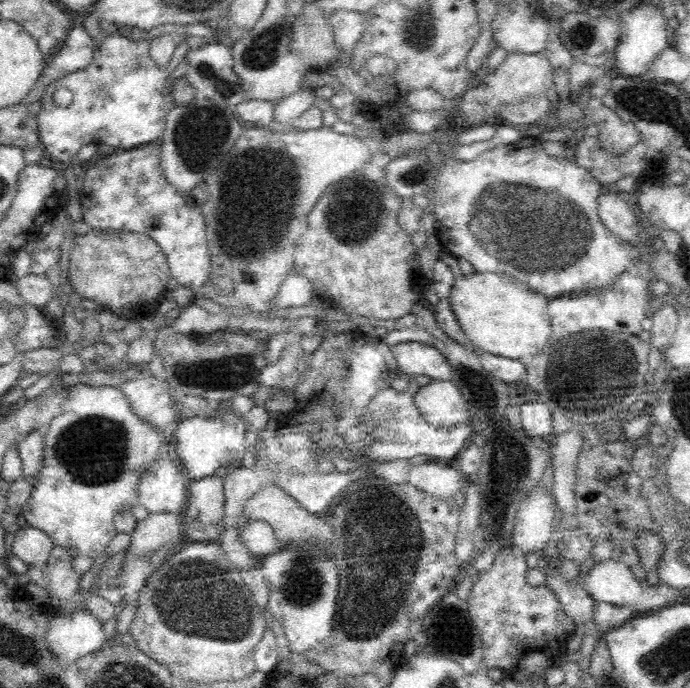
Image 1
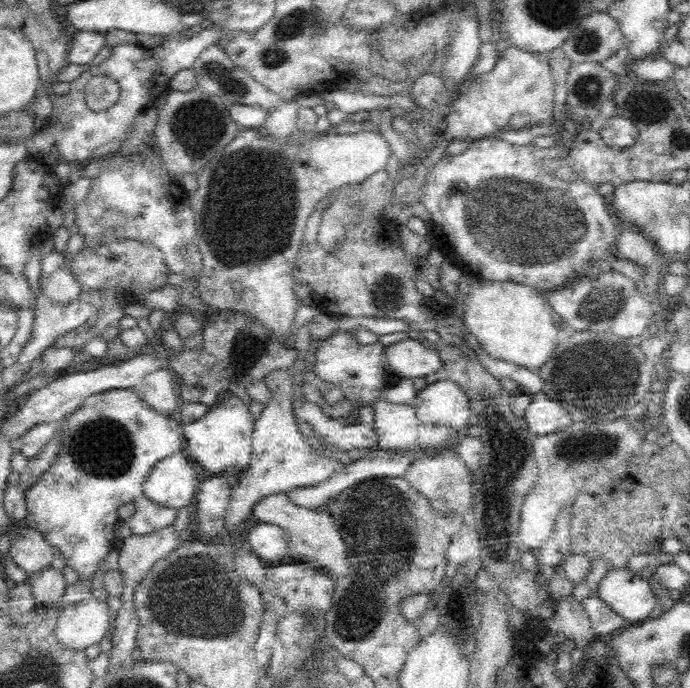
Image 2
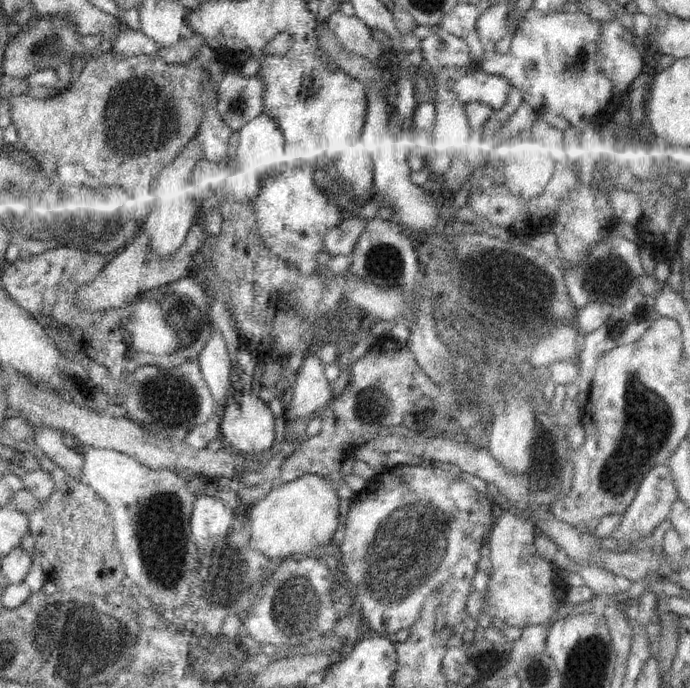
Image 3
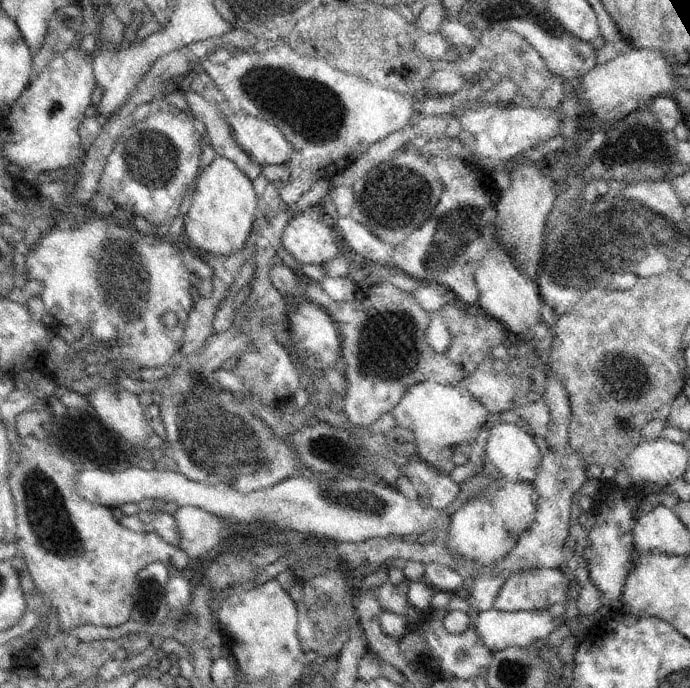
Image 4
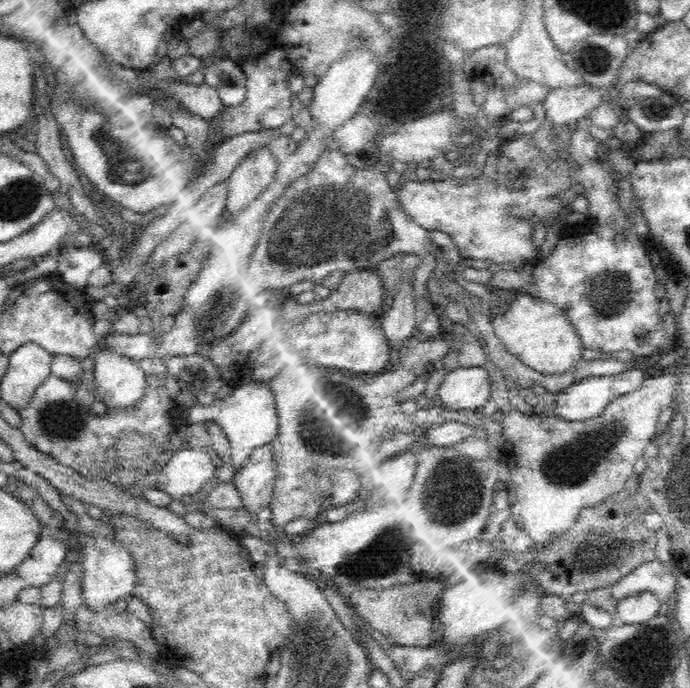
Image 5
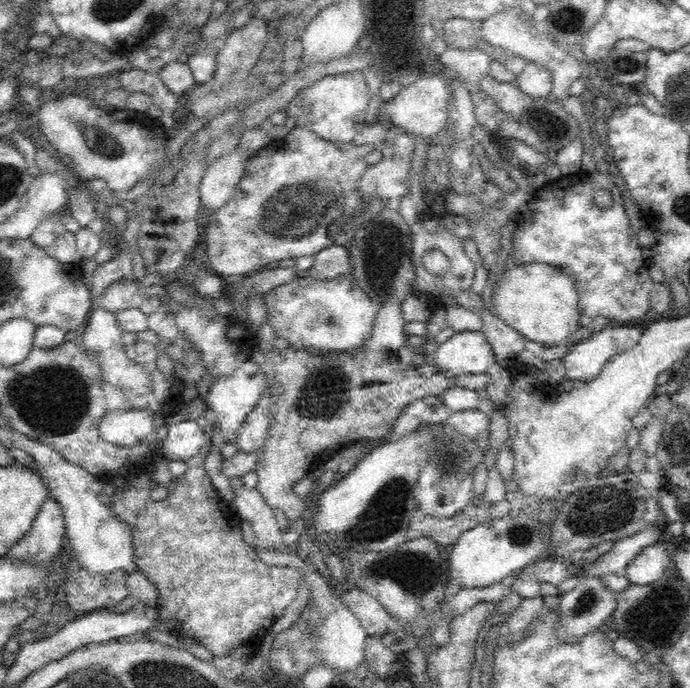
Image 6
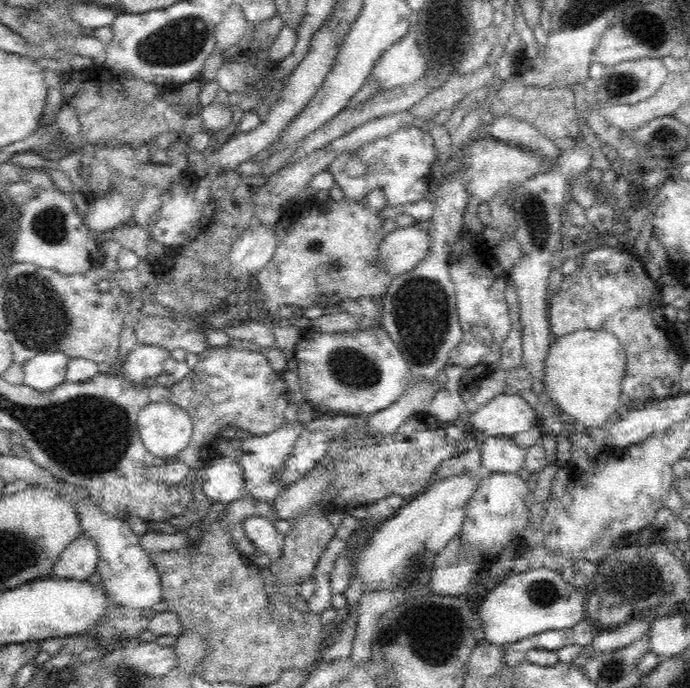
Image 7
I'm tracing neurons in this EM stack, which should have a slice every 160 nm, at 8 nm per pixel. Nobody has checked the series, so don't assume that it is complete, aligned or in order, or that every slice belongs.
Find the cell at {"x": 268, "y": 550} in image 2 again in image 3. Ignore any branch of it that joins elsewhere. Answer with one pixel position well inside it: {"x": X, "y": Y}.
{"x": 168, "y": 223}

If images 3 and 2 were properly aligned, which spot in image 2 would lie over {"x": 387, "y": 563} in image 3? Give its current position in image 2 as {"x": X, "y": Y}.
{"x": 535, "y": 229}

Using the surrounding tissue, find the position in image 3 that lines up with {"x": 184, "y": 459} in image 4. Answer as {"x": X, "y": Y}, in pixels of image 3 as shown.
{"x": 500, "y": 386}

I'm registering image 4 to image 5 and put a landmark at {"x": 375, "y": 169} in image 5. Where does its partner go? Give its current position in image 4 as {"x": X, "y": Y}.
{"x": 153, "y": 421}

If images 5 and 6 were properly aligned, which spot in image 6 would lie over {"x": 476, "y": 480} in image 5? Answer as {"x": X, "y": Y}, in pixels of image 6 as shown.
{"x": 472, "y": 446}

